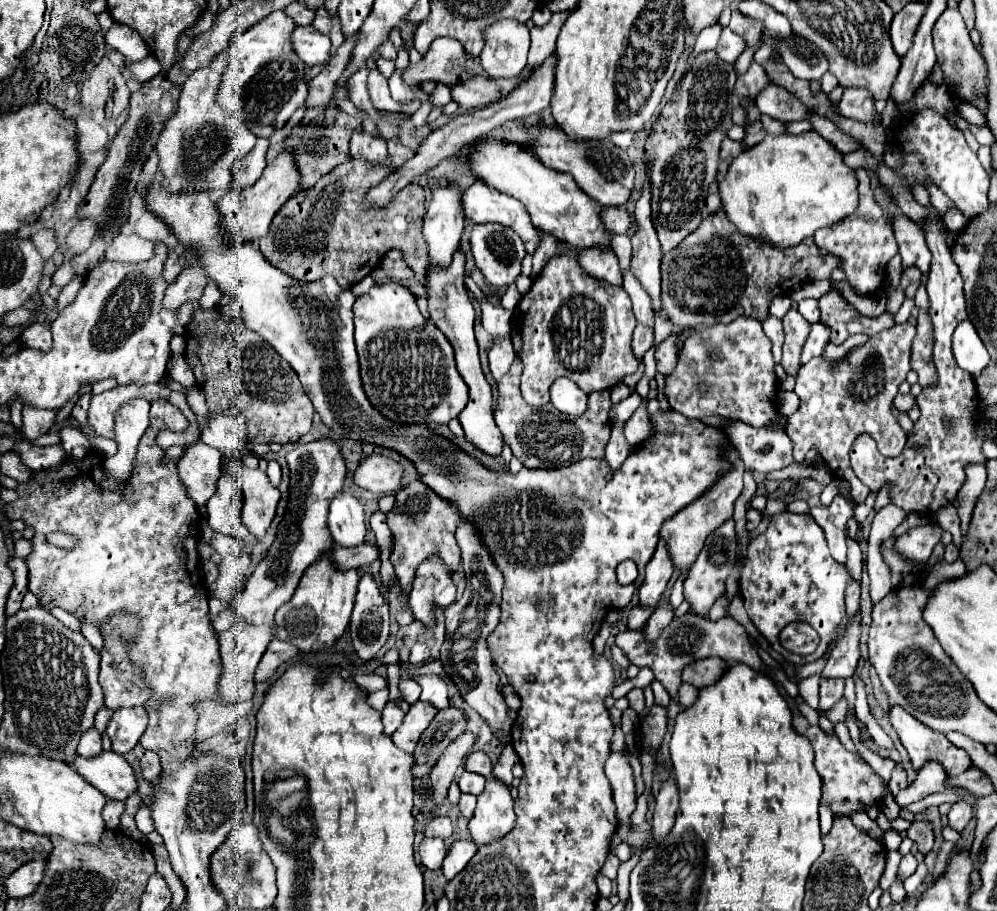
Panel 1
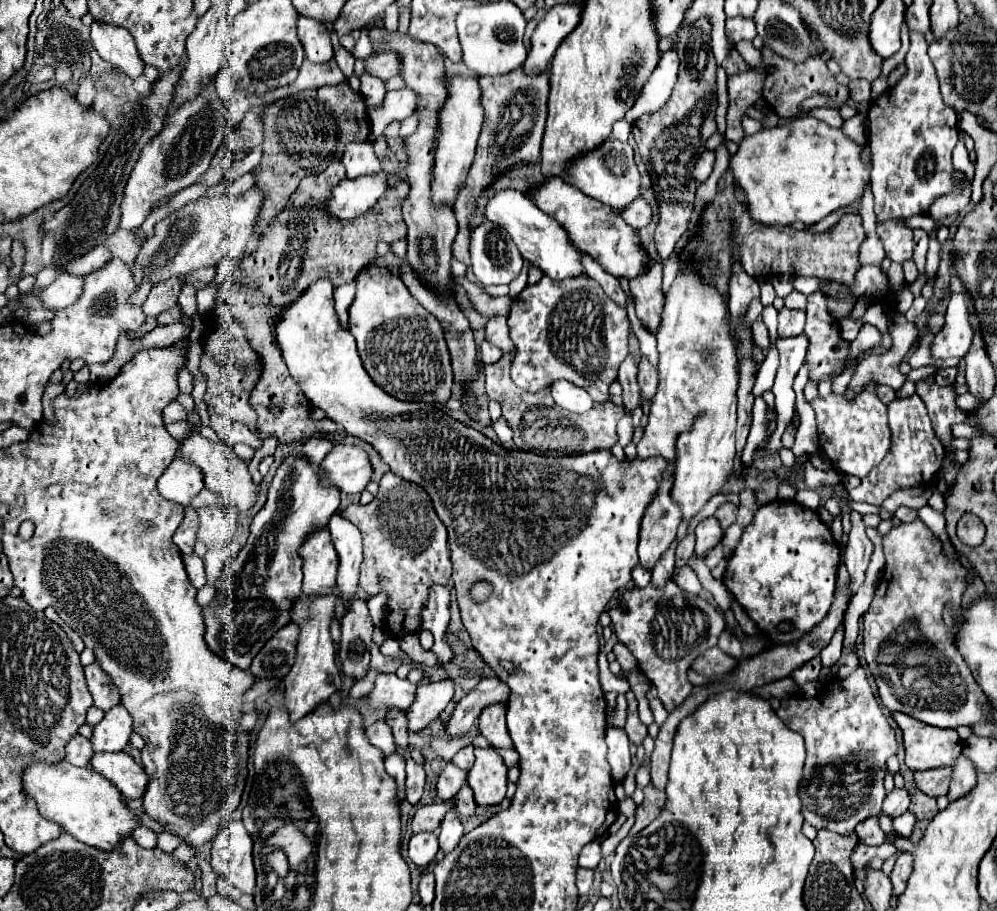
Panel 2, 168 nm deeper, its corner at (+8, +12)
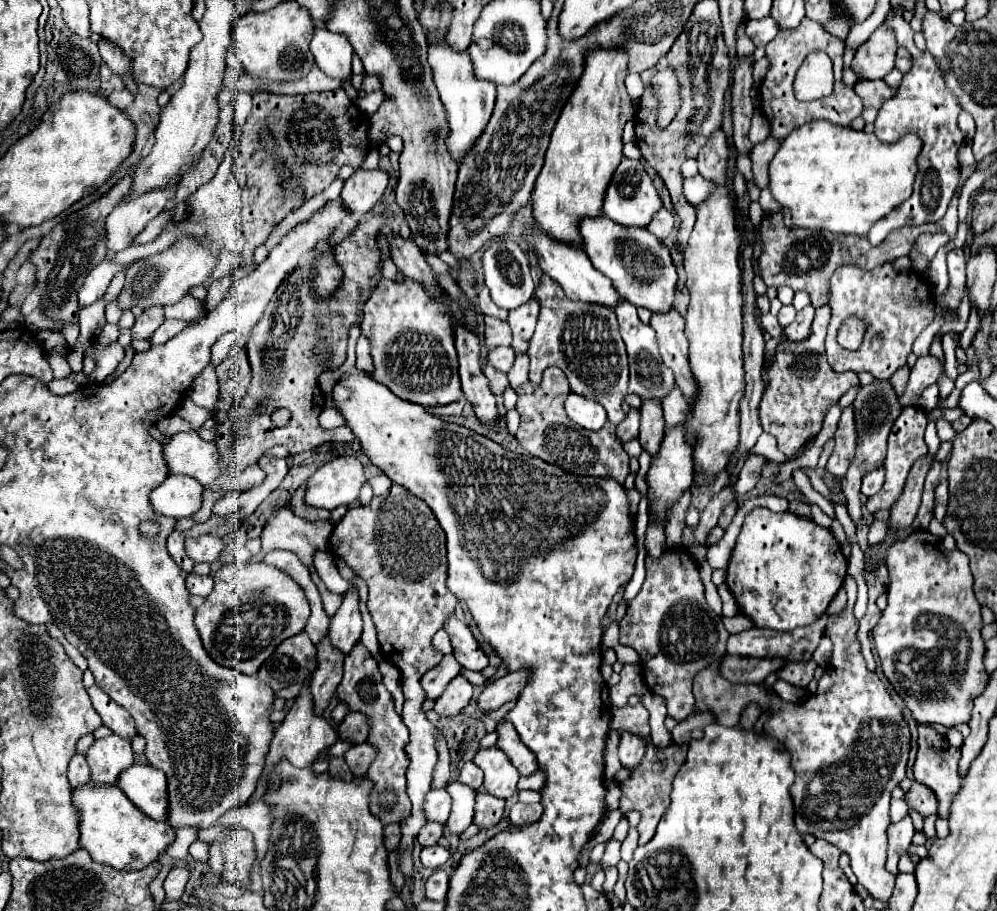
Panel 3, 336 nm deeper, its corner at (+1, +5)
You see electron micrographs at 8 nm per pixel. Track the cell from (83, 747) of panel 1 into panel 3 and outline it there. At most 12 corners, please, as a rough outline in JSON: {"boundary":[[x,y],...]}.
{"boundary":[[73,755],[67,779],[71,789],[89,783],[85,755]]}

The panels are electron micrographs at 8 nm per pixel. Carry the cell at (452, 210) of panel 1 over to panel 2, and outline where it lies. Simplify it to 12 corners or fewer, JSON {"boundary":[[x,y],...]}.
{"boundary":[[446,80],[434,206],[454,208],[482,128],[478,80]]}

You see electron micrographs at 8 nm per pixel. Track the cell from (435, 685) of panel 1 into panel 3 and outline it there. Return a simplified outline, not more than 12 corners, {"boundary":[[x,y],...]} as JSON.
{"boundary":[[455,615],[445,621],[455,657],[469,671],[489,659],[471,629]]}

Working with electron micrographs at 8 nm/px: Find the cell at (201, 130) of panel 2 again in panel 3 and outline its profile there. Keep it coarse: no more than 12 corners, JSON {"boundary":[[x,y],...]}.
{"boundary":[[175,189],[119,203],[105,219],[107,253],[133,245]]}

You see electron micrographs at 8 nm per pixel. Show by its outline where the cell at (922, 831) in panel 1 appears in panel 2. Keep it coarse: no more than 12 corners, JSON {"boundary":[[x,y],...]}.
{"boundary":[[902,852],[890,874],[894,894],[902,894],[912,874],[912,854]]}

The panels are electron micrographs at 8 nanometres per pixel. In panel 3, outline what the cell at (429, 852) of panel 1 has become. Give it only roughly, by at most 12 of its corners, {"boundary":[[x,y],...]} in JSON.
{"boundary":[[443,845],[421,851],[423,867],[443,867],[451,853]]}

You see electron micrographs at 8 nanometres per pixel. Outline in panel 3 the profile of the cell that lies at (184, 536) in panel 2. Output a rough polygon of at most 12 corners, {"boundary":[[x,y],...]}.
{"boundary":[[181,531],[167,537],[167,551],[181,569],[191,573]]}

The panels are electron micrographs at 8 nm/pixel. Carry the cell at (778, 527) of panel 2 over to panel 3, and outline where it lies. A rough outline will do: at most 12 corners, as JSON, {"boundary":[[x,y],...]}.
{"boundary":[[747,513],[727,587],[757,627],[821,617],[847,575],[829,529]]}

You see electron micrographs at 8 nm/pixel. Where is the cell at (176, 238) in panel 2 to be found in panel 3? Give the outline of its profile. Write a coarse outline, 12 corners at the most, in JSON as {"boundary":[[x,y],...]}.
{"boundary":[[189,237],[127,269],[117,305],[175,305],[217,257]]}

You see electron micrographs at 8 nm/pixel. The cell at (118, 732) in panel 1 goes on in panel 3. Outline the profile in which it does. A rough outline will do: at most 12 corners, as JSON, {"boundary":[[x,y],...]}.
{"boundary":[[97,739],[85,753],[91,781],[115,785],[133,765],[131,743]]}

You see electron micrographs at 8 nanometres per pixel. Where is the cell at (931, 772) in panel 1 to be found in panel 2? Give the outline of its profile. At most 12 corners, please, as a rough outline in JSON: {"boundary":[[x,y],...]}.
{"boundary":[[906,788],[886,794],[882,810],[896,818],[908,810],[911,796]]}

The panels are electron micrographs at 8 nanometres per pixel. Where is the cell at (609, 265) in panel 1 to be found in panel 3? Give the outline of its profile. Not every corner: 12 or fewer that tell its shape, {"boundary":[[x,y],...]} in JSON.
{"boundary":[[617,307],[631,367],[629,393],[661,403],[675,385],[653,327]]}

